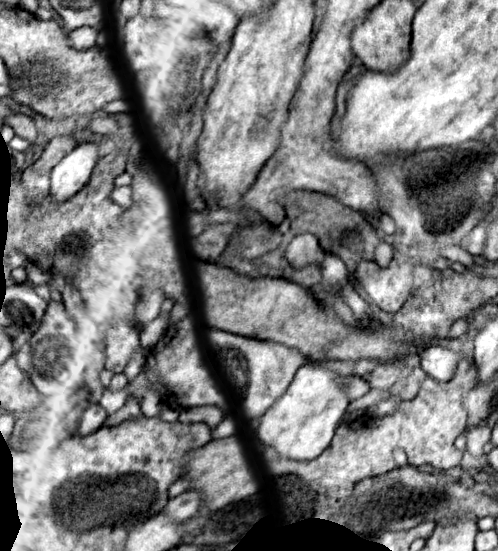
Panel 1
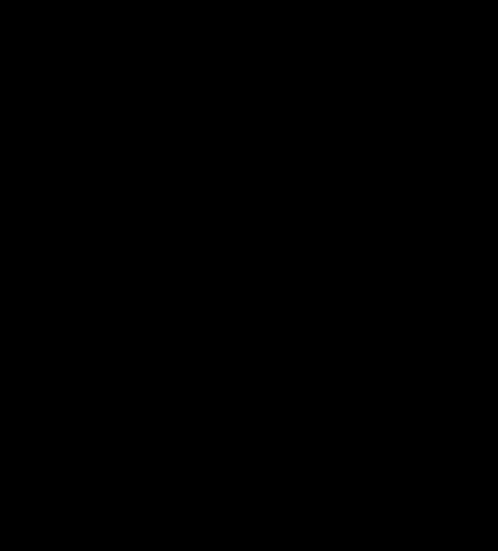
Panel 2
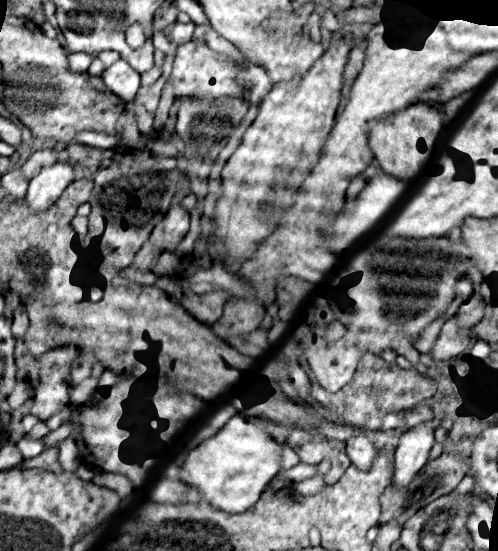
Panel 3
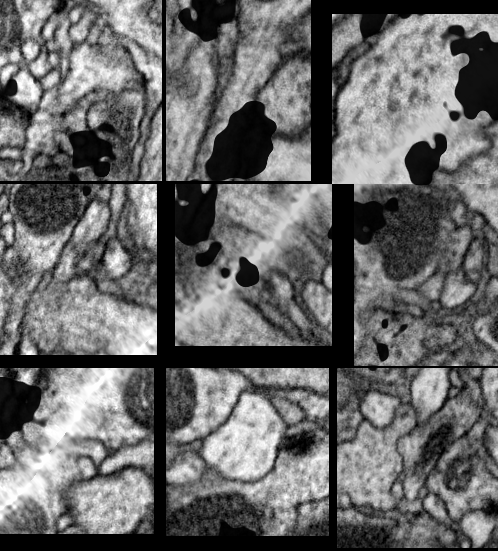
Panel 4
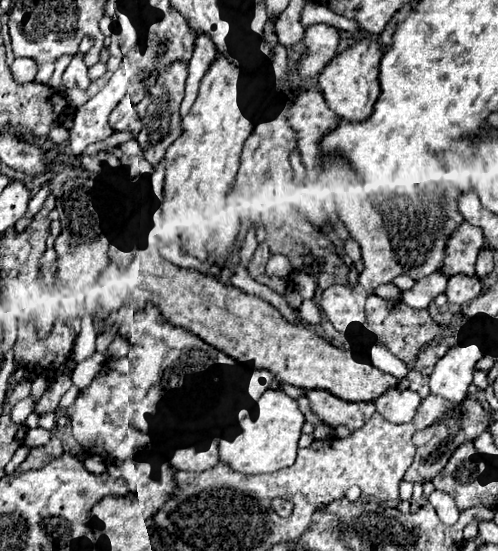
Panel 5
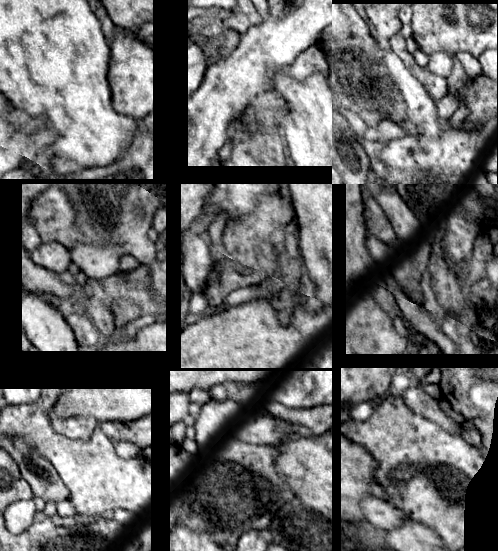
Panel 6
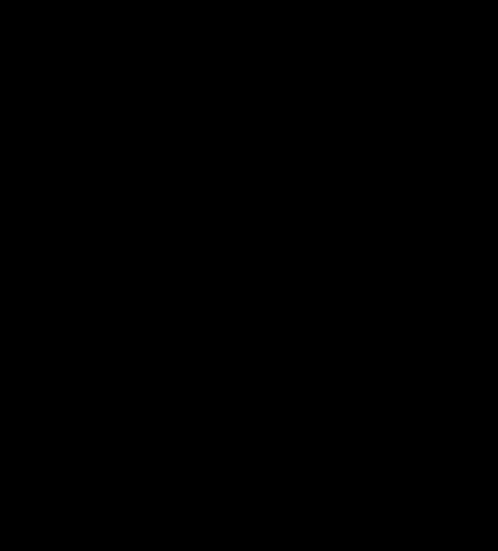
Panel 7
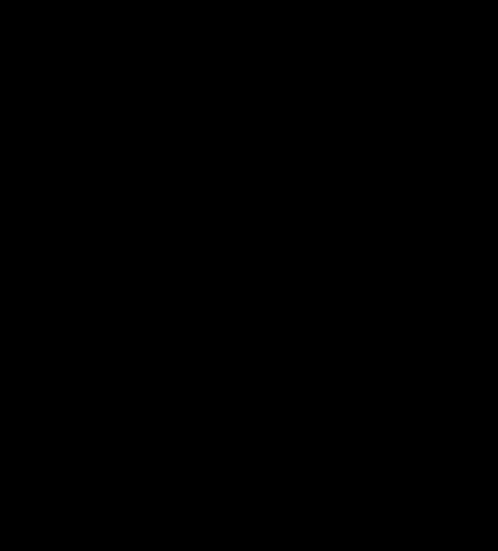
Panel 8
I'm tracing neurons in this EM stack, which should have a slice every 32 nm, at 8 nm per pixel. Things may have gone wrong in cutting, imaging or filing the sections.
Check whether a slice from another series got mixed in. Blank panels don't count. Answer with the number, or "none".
none

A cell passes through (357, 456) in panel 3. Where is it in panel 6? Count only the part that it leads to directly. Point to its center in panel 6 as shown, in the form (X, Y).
(82, 428)

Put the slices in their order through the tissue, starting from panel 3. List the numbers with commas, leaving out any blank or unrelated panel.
3, 1, 4, 5, 6

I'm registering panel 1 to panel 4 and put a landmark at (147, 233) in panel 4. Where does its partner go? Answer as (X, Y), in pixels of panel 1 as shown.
(220, 194)

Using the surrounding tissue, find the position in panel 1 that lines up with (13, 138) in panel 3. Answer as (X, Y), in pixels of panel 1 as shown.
(26, 130)

